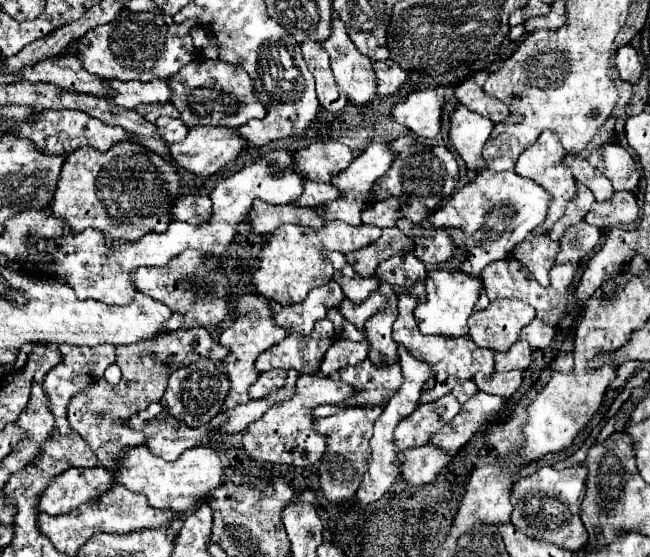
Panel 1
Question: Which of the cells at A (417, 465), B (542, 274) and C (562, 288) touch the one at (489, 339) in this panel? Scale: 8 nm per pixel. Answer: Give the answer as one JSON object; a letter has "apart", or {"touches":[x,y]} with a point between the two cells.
{"A":"apart","B":"apart","C":{"touches":[516,299]}}

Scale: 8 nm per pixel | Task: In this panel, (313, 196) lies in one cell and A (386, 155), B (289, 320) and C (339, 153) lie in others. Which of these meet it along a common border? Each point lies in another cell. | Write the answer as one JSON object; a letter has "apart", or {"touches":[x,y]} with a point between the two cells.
{"A":{"touches":[333,199]},"B":"apart","C":{"touches":[319,181]}}

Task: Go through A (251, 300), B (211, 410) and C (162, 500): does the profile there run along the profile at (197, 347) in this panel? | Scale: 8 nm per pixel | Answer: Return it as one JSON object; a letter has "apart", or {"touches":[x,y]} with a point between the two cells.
{"A":{"touches":[226,347]},"B":{"touches":[186,364]},"C":{"touches":[126,454]}}

